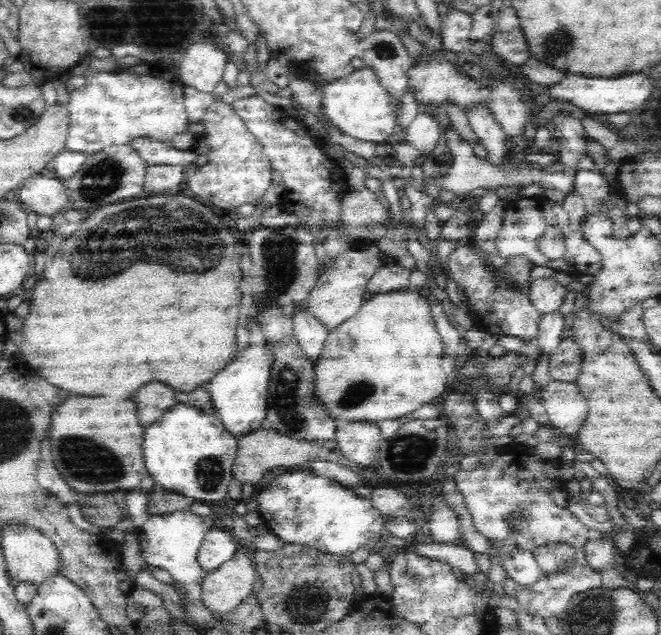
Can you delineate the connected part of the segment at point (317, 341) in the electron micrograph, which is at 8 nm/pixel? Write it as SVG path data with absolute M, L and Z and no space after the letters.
M300 306L300 310L292 318L293 333L302 355L314 365L322 357L328 333L312 315L308 317L302 315L301 310L303 307L305 306Z

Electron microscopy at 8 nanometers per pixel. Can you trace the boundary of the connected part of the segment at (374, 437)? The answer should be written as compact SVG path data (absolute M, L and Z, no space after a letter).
M344 421L336 428L336 443L342 455L350 461L366 466L372 463L379 446L378 421Z

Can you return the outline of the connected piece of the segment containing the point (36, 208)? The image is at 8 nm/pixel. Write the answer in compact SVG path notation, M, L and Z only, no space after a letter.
M33 174L17 188L18 202L22 209L37 213L43 221L52 219L62 208L70 206L64 184L64 180Z

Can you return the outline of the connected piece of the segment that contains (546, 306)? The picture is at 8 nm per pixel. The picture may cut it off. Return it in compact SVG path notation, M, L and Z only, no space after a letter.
M554 276L538 279L530 284L529 299L542 315L558 312L564 304L568 288L564 288Z

